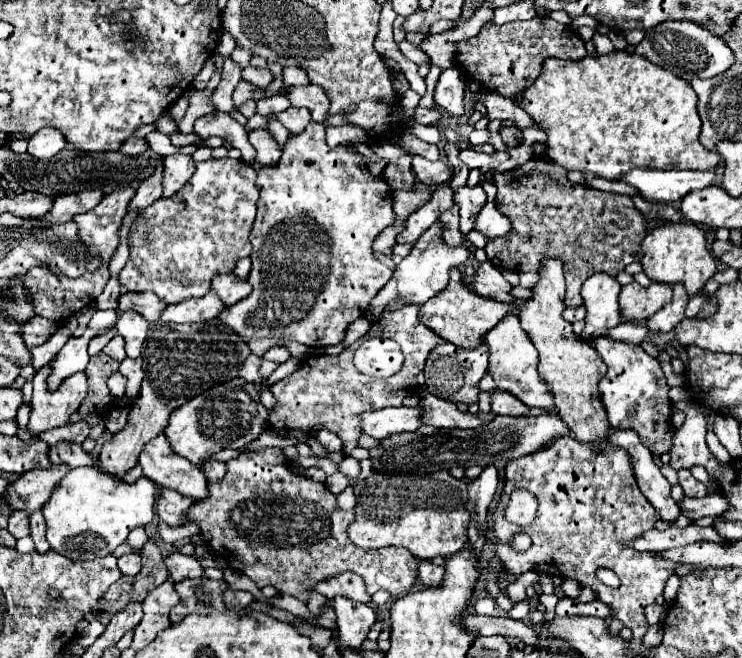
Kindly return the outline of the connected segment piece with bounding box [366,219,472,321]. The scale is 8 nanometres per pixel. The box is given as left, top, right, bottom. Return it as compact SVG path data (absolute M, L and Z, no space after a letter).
M438 219L438 221L436 221L432 227L428 227L428 229L422 233L422 237L414 243L410 255L404 257L404 259L398 263L398 267L396 267L392 279L378 291L378 295L374 297L374 301L370 301L370 307L366 309L366 317L368 317L370 321L378 321L378 319L380 319L380 313L384 311L384 305L388 305L388 303L390 303L392 299L396 299L396 297L404 299L408 305L422 305L424 301L428 301L432 295L440 293L440 289L444 289L444 287L448 285L448 269L450 269L450 267L464 265L464 263L470 259L470 255L472 255L470 247L466 247L464 243L458 245L458 247L448 245L448 243L444 241L442 233L440 233L442 227L444 227L442 221Z

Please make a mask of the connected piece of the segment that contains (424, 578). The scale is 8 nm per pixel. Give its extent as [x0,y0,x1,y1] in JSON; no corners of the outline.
[416,559,444,587]

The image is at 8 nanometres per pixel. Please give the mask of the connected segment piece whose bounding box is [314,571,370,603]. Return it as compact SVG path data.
M352 571L340 573L340 575L324 579L324 581L316 581L314 589L318 593L322 593L326 599L334 599L336 595L346 595L346 597L352 597L354 601L364 601L364 603L370 601L370 597L364 589L362 577Z

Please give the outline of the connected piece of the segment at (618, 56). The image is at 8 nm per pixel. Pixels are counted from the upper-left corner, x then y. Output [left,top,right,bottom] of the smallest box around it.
[520,51,720,181]

